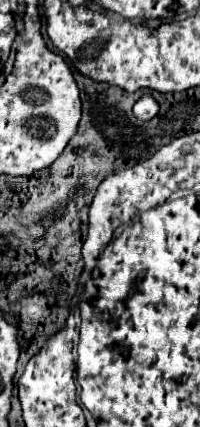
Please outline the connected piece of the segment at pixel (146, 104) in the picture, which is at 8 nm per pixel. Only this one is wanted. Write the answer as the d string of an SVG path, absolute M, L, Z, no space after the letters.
M144 94L136 104L134 104L134 114L140 120L152 120L158 114L158 102L152 94Z

